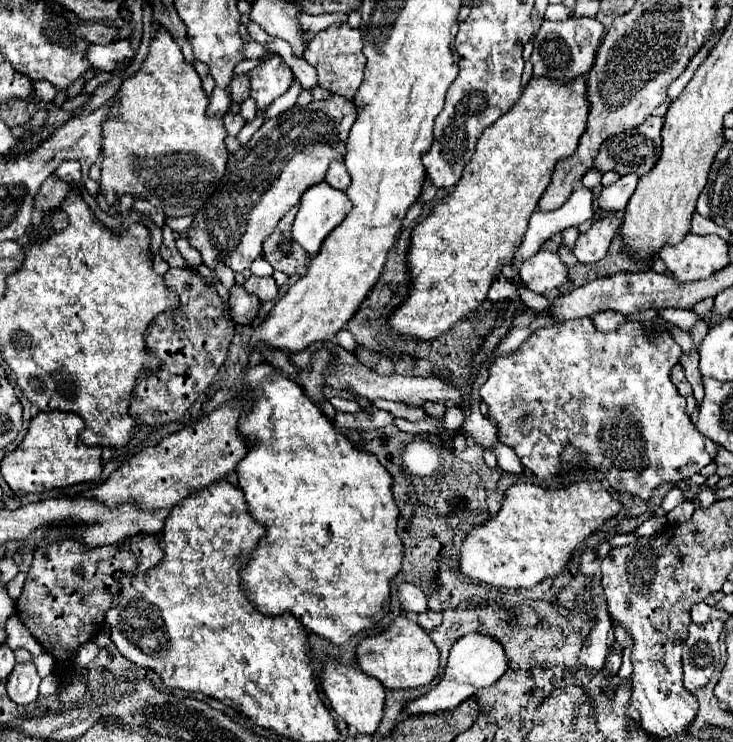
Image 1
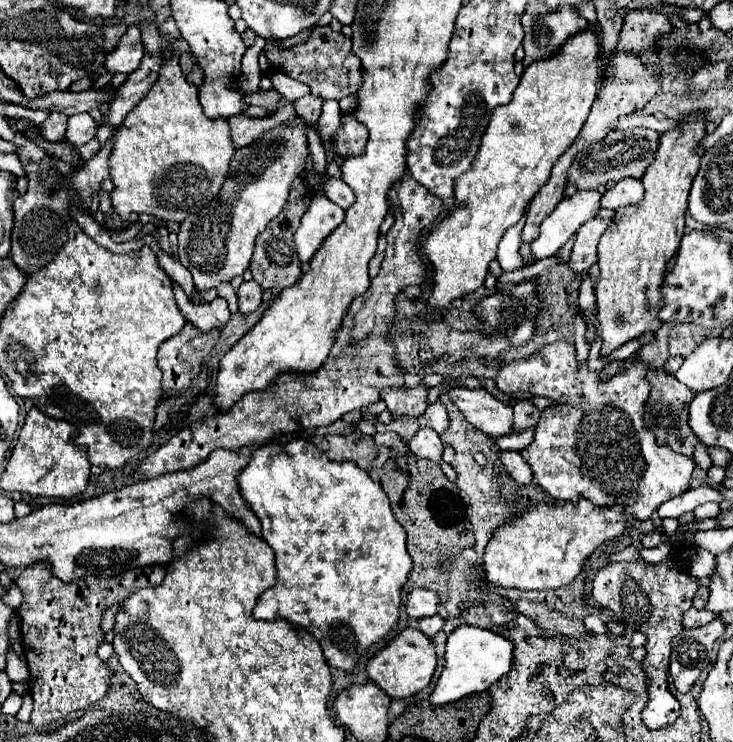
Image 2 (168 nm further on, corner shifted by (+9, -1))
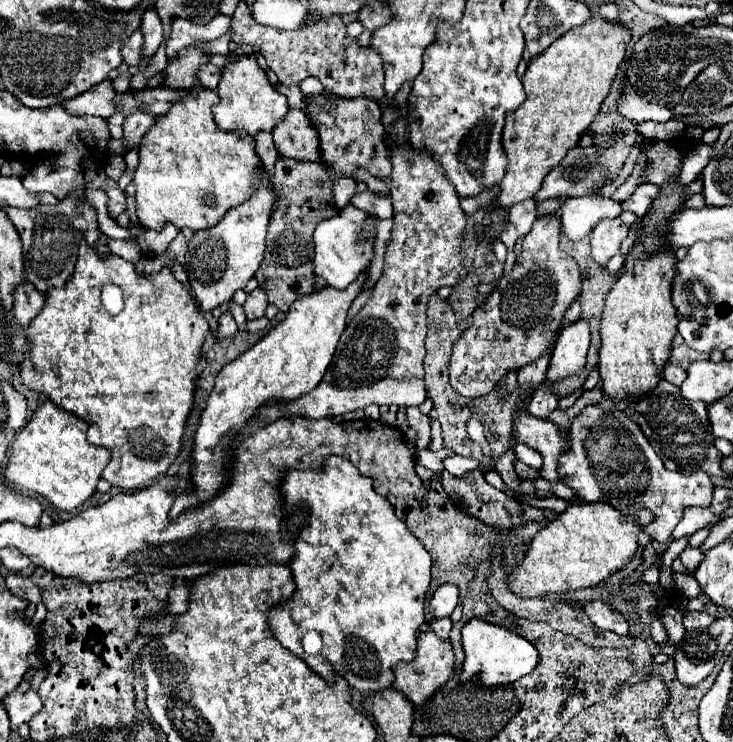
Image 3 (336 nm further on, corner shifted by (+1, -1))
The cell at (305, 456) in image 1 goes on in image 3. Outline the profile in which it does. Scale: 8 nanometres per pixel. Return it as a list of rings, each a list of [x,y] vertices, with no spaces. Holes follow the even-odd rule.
[[[329,457],[327,463],[323,463],[323,467],[317,471],[289,471],[289,475],[285,475],[285,479],[283,479],[281,491],[283,491],[283,501],[289,507],[293,507],[297,503],[307,503],[309,515],[307,515],[303,527],[297,531],[297,537],[293,543],[295,545],[295,557],[289,565],[293,579],[295,579],[295,585],[297,585],[295,595],[289,601],[283,601],[269,611],[269,623],[271,623],[275,637],[279,639],[279,643],[283,647],[287,647],[297,657],[301,657],[317,675],[327,679],[327,683],[335,683],[337,677],[343,677],[353,689],[369,691],[369,693],[379,693],[379,691],[391,687],[393,679],[395,679],[393,667],[399,661],[413,661],[415,659],[419,627],[425,623],[425,597],[429,593],[429,583],[431,583],[431,555],[425,551],[421,541],[407,531],[405,523],[401,519],[397,519],[393,505],[387,499],[375,495],[371,479],[361,475],[359,469],[343,457]]]

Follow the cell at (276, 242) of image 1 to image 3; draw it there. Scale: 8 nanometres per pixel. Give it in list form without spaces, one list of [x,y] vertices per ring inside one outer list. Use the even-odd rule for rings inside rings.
[[[279,157],[275,163],[273,187],[277,201],[269,221],[265,259],[255,273],[255,279],[259,281],[259,287],[269,295],[269,303],[287,313],[297,297],[313,293],[313,229],[317,227],[319,219],[339,215],[339,207],[333,199],[333,183],[329,179],[329,173],[321,167],[321,163]]]

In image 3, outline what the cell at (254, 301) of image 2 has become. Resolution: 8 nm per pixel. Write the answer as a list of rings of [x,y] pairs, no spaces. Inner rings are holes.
[[[255,289],[255,291],[251,291],[249,295],[247,295],[247,301],[245,301],[245,305],[243,305],[243,309],[245,309],[245,315],[247,315],[247,321],[253,321],[253,319],[259,319],[259,317],[263,317],[265,315],[265,309],[267,309],[267,295],[265,295],[265,291],[263,289]]]

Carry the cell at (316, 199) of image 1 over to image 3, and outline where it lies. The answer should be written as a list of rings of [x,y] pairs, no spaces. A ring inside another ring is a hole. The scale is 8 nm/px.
[[[353,205],[341,209],[339,215],[325,219],[315,229],[315,275],[323,277],[329,287],[345,289],[361,273],[365,273],[375,257],[375,215],[361,211]]]

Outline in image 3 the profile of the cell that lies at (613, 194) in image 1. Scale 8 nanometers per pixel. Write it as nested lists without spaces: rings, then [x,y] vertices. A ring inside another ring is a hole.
[[[645,183],[643,187],[637,187],[635,193],[631,195],[631,199],[621,205],[625,211],[633,211],[637,217],[643,217],[643,215],[647,215],[649,207],[657,195],[659,195],[659,187],[653,183]]]

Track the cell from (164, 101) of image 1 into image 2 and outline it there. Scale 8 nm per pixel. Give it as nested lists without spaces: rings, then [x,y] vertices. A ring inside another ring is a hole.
[[[173,51],[173,55],[161,65],[159,77],[151,85],[149,93],[127,113],[123,123],[115,127],[111,141],[109,179],[115,185],[111,191],[111,201],[113,209],[123,221],[127,221],[131,213],[149,213],[161,221],[181,223],[189,215],[189,209],[203,205],[219,193],[219,187],[229,171],[229,161],[235,153],[227,119],[205,117],[197,99],[197,87],[187,83],[185,75],[181,73],[177,51]]]

